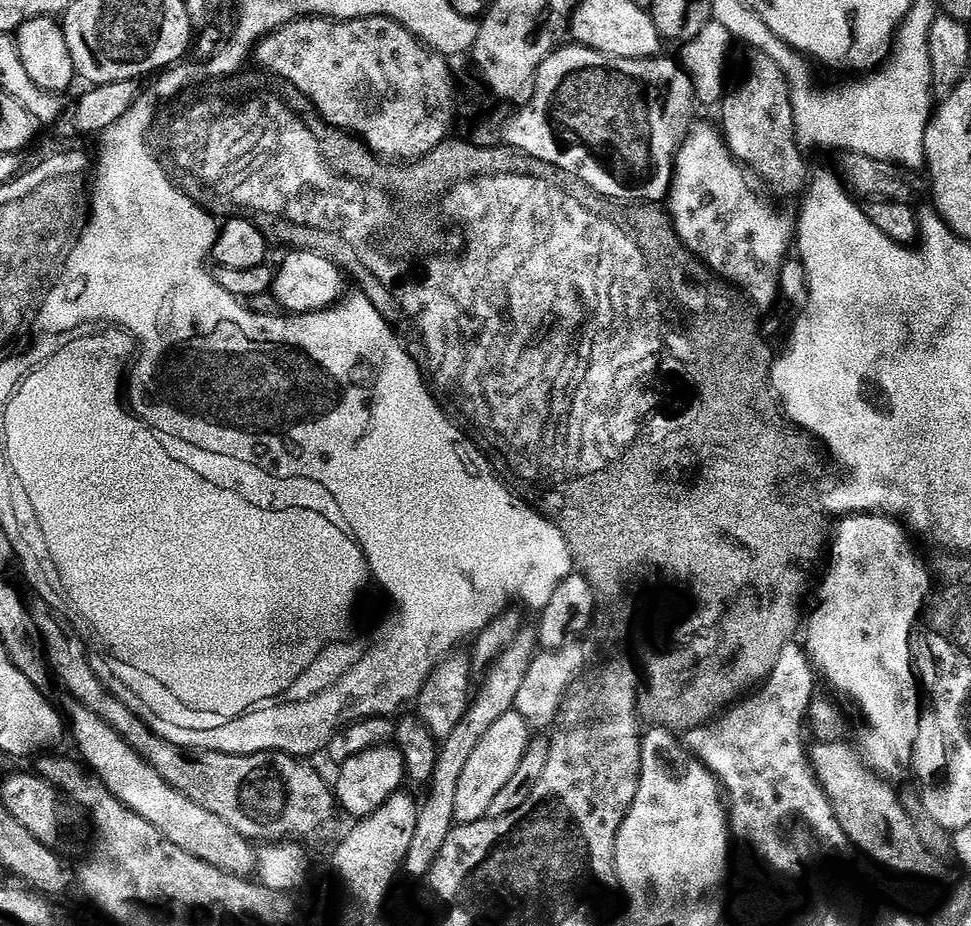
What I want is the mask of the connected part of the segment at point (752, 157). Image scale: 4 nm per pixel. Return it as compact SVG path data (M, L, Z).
M749 51L747 55L748 73L744 81L733 92L731 89L719 105L719 127L732 156L749 173L757 172L780 196L799 197L809 183L810 171L804 165L802 149L796 143L788 83L782 70L774 66L766 54Z

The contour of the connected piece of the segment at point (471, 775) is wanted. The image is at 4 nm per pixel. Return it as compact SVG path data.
M516 711L502 714L486 738L478 742L478 750L470 754L470 762L466 762L466 770L462 770L462 778L458 781L458 795L454 797L454 814L456 824L475 824L487 817L490 810L490 802L494 802L498 790L506 786L506 781L518 770L518 762L522 760L522 754L526 752L526 746L530 739L528 724Z

